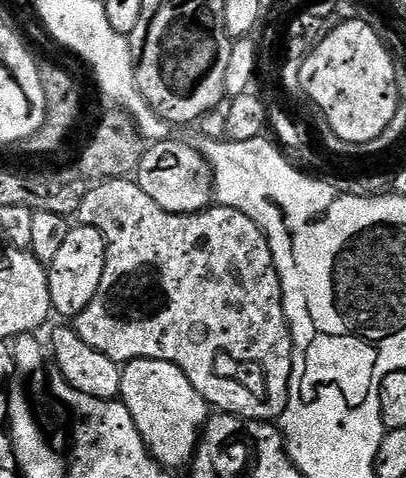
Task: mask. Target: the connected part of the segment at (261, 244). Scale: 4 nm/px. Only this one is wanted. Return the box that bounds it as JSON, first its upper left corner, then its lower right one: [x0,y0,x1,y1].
[74,178,292,421]

